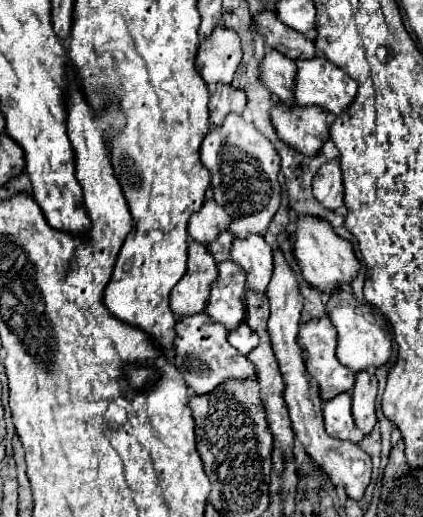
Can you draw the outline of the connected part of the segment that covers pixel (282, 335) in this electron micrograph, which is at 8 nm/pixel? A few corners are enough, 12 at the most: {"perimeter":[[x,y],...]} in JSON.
{"perimeter":[[274,249],[268,333],[294,435],[346,495],[360,499],[372,461],[324,429],[318,383],[296,343],[304,297]]}

